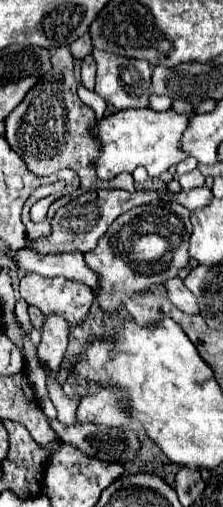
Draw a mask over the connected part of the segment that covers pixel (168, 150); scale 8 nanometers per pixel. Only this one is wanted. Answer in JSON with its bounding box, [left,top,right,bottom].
[93,109,191,179]

